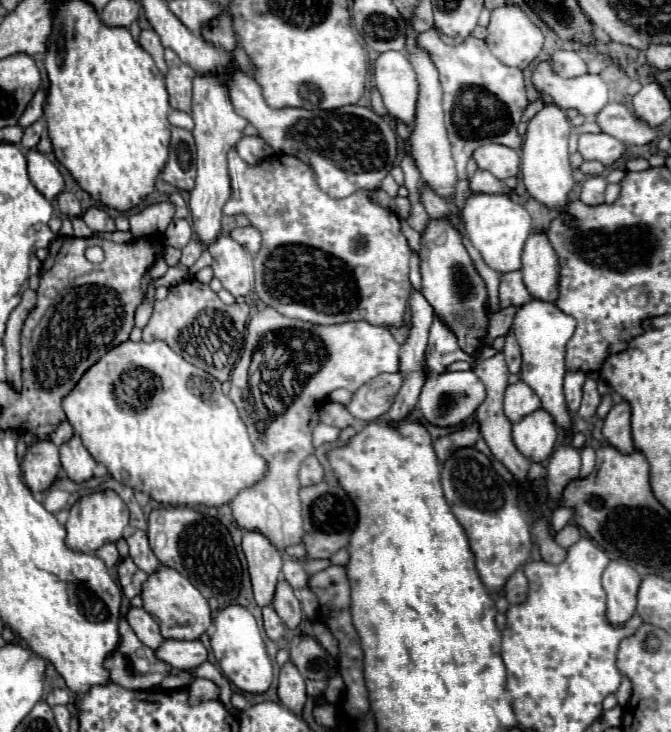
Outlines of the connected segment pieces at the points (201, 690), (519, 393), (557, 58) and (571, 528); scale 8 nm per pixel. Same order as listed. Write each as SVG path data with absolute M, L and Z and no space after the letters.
M196 678L190 686L188 686L188 702L192 704L200 704L204 700L214 700L218 698L218 688L212 680L206 678Z
M522 380L516 384L508 384L504 396L504 414L512 424L532 414L538 408L540 408L540 400L530 386L526 386Z
M560 50L552 56L552 66L564 78L576 78L588 72L588 66L578 56L578 52L566 52L566 50Z
M566 524L560 532L556 532L556 542L562 546L562 548L570 548L572 544L576 544L580 540L580 528L574 526L574 524Z

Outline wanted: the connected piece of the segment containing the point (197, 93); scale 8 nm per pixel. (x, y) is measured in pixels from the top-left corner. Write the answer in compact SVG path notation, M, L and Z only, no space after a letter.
M196 76L194 78L194 96L192 96L192 118L196 122L196 128L192 130L196 148L198 148L198 176L196 186L190 192L190 212L194 230L198 234L198 240L204 246L210 246L216 242L220 230L222 230L222 208L224 202L232 196L232 186L228 178L228 164L226 154L232 146L238 144L242 138L242 132L246 128L246 120L234 112L234 106L228 98L226 78L224 76Z

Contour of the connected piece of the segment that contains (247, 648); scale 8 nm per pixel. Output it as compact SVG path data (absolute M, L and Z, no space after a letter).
M238 604L226 606L216 614L214 626L216 626L216 632L210 638L210 642L212 642L212 652L218 660L224 676L242 692L250 692L250 694L266 692L272 684L274 672L272 672L272 662L268 658L268 652L264 648L262 634L258 630L258 624L256 624L254 616L250 614L250 610L246 610Z

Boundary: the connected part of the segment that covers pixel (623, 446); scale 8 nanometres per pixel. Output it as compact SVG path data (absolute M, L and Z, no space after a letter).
M622 402L608 412L602 434L610 446L620 450L620 454L634 452L632 434L630 434L630 404L628 402Z

